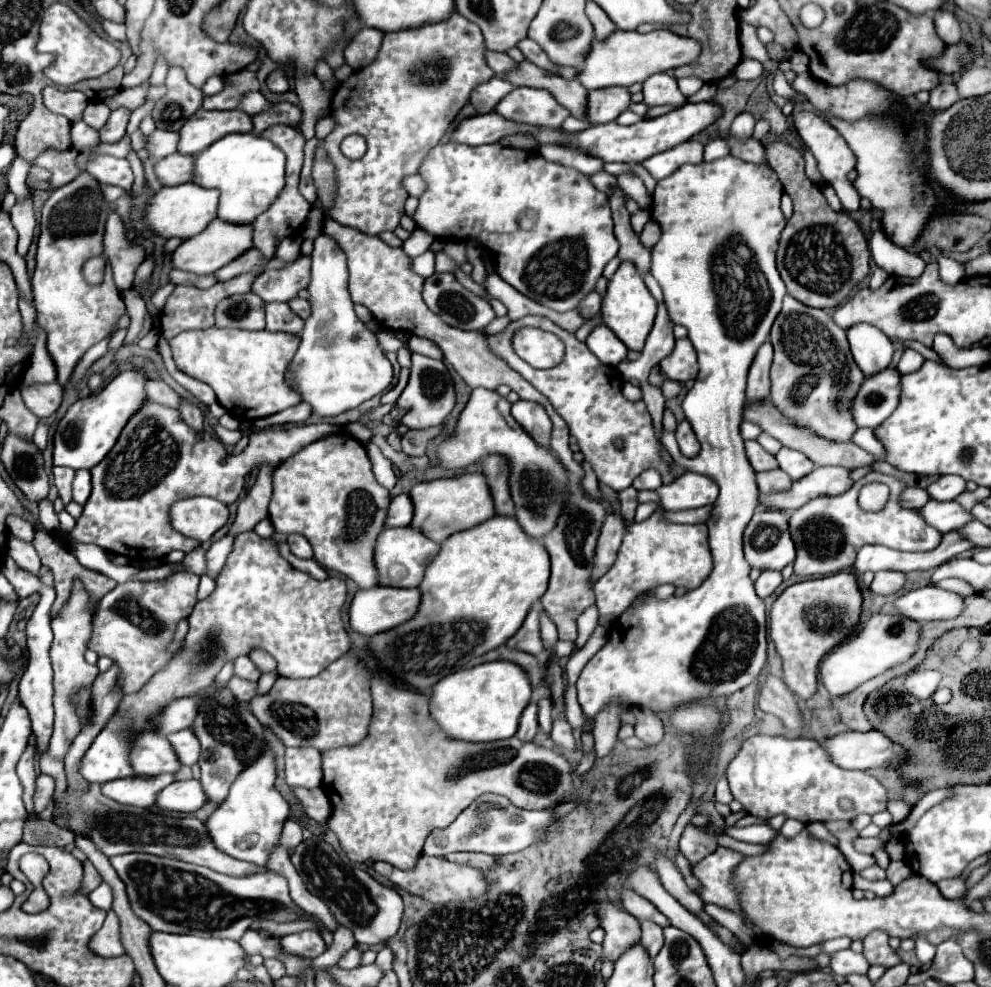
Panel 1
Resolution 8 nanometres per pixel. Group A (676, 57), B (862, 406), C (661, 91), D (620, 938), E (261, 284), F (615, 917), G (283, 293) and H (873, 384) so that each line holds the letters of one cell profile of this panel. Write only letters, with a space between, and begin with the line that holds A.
A
B H
C
D F
E G

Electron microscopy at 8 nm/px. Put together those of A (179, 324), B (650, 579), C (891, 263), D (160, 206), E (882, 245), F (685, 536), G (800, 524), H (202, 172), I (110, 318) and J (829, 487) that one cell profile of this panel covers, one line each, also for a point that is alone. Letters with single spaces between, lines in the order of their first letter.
A
B F
C E
D
G
H
I
J

